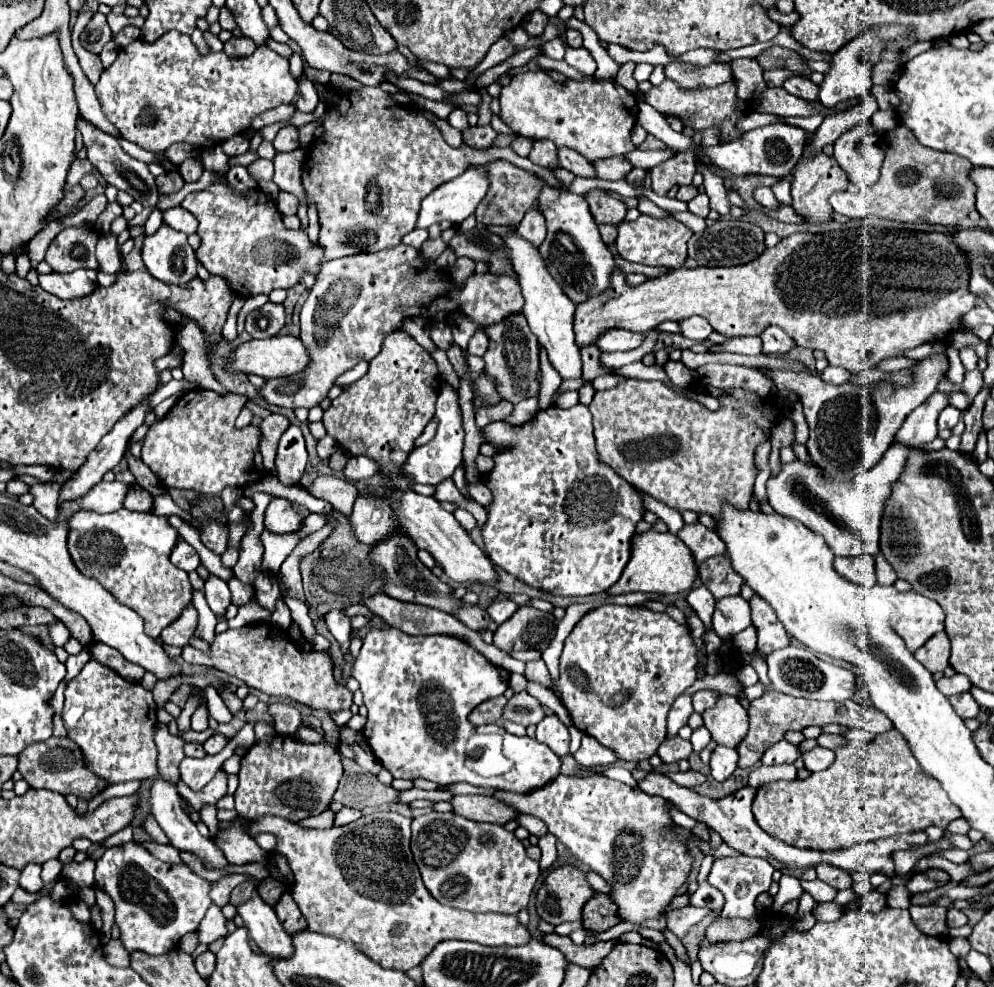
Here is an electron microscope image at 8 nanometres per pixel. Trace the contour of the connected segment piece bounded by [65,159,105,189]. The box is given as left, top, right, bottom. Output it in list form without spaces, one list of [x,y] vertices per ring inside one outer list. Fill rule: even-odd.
[[[73,159],[73,165],[71,165],[71,169],[69,169],[69,177],[67,177],[67,187],[65,187],[65,189],[77,185],[79,179],[81,179],[83,175],[87,175],[87,173],[93,173],[93,175],[99,179],[99,183],[105,183],[105,181],[101,179],[101,175],[97,173],[97,169],[93,169],[87,161],[77,161],[77,159]]]

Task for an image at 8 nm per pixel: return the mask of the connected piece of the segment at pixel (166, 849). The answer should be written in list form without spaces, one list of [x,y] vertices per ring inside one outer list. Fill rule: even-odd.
[[[145,841],[145,849],[165,863],[181,863],[179,851],[173,845],[159,845],[155,841]]]

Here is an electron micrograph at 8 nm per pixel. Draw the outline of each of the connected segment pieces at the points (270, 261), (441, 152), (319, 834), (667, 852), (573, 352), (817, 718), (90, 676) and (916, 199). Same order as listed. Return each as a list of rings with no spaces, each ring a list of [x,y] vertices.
[[[221,145],[203,149],[201,163],[205,171],[219,173],[219,177],[211,187],[189,193],[181,207],[193,213],[199,221],[197,235],[201,237],[201,245],[195,255],[211,275],[225,277],[231,291],[247,299],[259,293],[269,295],[273,289],[289,289],[305,271],[311,271],[313,275],[319,271],[317,263],[323,249],[319,245],[311,245],[307,233],[301,229],[285,229],[281,213],[269,195],[261,189],[239,193],[227,185],[225,175],[229,171],[229,159]]]
[[[329,87],[335,99],[327,107],[323,119],[323,135],[316,138],[307,149],[301,177],[307,195],[307,207],[313,203],[319,215],[321,229],[317,243],[325,247],[325,259],[321,263],[339,257],[349,257],[355,253],[373,253],[399,245],[401,237],[417,227],[417,211],[421,209],[421,201],[435,187],[461,175],[469,165],[485,165],[495,159],[505,159],[509,163],[515,161],[517,167],[527,169],[527,165],[531,163],[529,159],[515,155],[509,147],[493,147],[487,151],[475,151],[467,145],[461,145],[459,149],[449,147],[441,131],[433,125],[433,121],[429,121],[415,109],[397,103],[381,87]]]
[[[371,813],[363,815],[359,821],[353,821],[343,827],[331,829],[303,829],[301,825],[273,815],[263,815],[247,821],[247,833],[255,839],[259,833],[271,833],[277,837],[275,853],[283,855],[293,871],[295,885],[289,889],[297,901],[301,913],[307,919],[307,929],[337,939],[351,939],[363,953],[389,969],[409,971],[419,965],[435,943],[457,939],[457,941],[475,941],[481,945],[523,945],[531,939],[531,931],[519,925],[515,915],[503,913],[471,913],[445,907],[435,901],[425,889],[417,865],[409,849],[411,837],[411,819],[399,813]]]
[[[557,775],[553,783],[537,791],[529,791],[521,795],[513,795],[509,791],[497,791],[495,797],[517,807],[519,811],[527,815],[535,815],[543,819],[549,827],[549,833],[553,833],[559,841],[563,841],[581,863],[589,865],[595,873],[599,873],[613,887],[611,899],[617,903],[619,915],[623,921],[641,923],[643,919],[661,915],[691,871],[693,859],[687,851],[687,845],[679,843],[677,835],[669,831],[673,823],[667,815],[665,799],[631,789],[629,785],[621,781],[613,781],[603,775],[591,775],[585,779]]]
[[[509,231],[507,235],[501,237],[505,247],[509,249],[509,263],[519,279],[519,285],[523,289],[525,297],[525,317],[531,327],[531,331],[537,335],[539,343],[547,349],[551,365],[559,371],[563,379],[577,379],[583,375],[581,369],[581,351],[575,345],[575,333],[573,333],[573,313],[575,313],[575,303],[561,291],[561,285],[549,275],[545,261],[539,253],[537,247],[531,243],[525,243],[517,235],[517,231]]]
[[[773,689],[765,691],[759,699],[753,699],[747,713],[749,713],[749,731],[747,731],[745,739],[741,741],[741,745],[737,745],[739,767],[753,767],[761,759],[765,749],[775,745],[777,741],[781,741],[787,731],[803,731],[805,727],[811,727],[811,725],[825,727],[829,723],[837,723],[837,725],[843,725],[843,727],[865,729],[873,735],[879,735],[879,733],[885,733],[885,731],[893,729],[893,723],[881,711],[873,709],[873,713],[871,713],[867,707],[857,705],[851,699],[849,701],[839,701],[839,703],[821,703],[821,701],[795,699],[795,697],[789,697],[785,693],[777,693]]]
[[[89,661],[65,689],[63,723],[67,737],[85,753],[85,765],[109,783],[153,779],[157,775],[157,747],[153,743],[155,713],[157,707],[151,691],[143,689],[141,683],[125,681],[97,661]]]
[[[901,123],[891,129],[891,139],[883,143],[883,151],[885,161],[877,185],[869,191],[856,190],[854,185],[848,188],[849,193],[857,195],[871,209],[871,217],[859,219],[864,225],[888,229],[903,229],[907,223],[955,227],[975,209],[975,183],[969,179],[973,165],[967,159],[917,143],[913,131]]]

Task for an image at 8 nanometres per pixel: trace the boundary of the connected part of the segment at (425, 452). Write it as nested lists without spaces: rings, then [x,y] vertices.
[[[443,383],[437,399],[437,413],[435,419],[439,423],[437,435],[423,447],[413,449],[409,453],[409,459],[405,461],[405,467],[401,467],[401,477],[413,481],[413,483],[423,483],[423,485],[439,485],[443,479],[451,477],[453,471],[461,465],[461,451],[463,451],[463,425],[461,425],[461,409],[459,409],[459,397],[451,389],[449,383]]]

